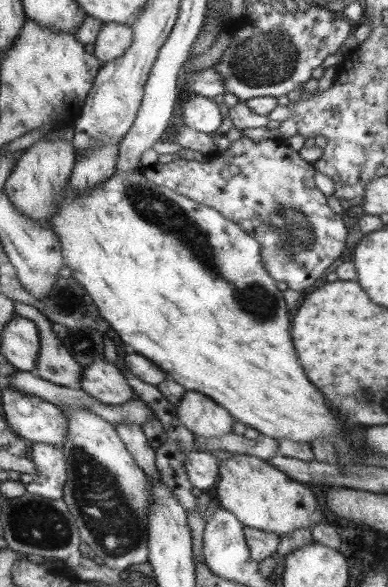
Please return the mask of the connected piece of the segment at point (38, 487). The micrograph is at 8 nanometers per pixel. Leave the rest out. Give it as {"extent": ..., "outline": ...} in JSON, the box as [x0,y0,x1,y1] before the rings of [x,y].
{"extent":[25,442,67,500],"outline":[[[33,442],[31,456],[37,476],[25,486],[26,491],[51,500],[61,500],[67,483],[67,462],[61,448]]]}

